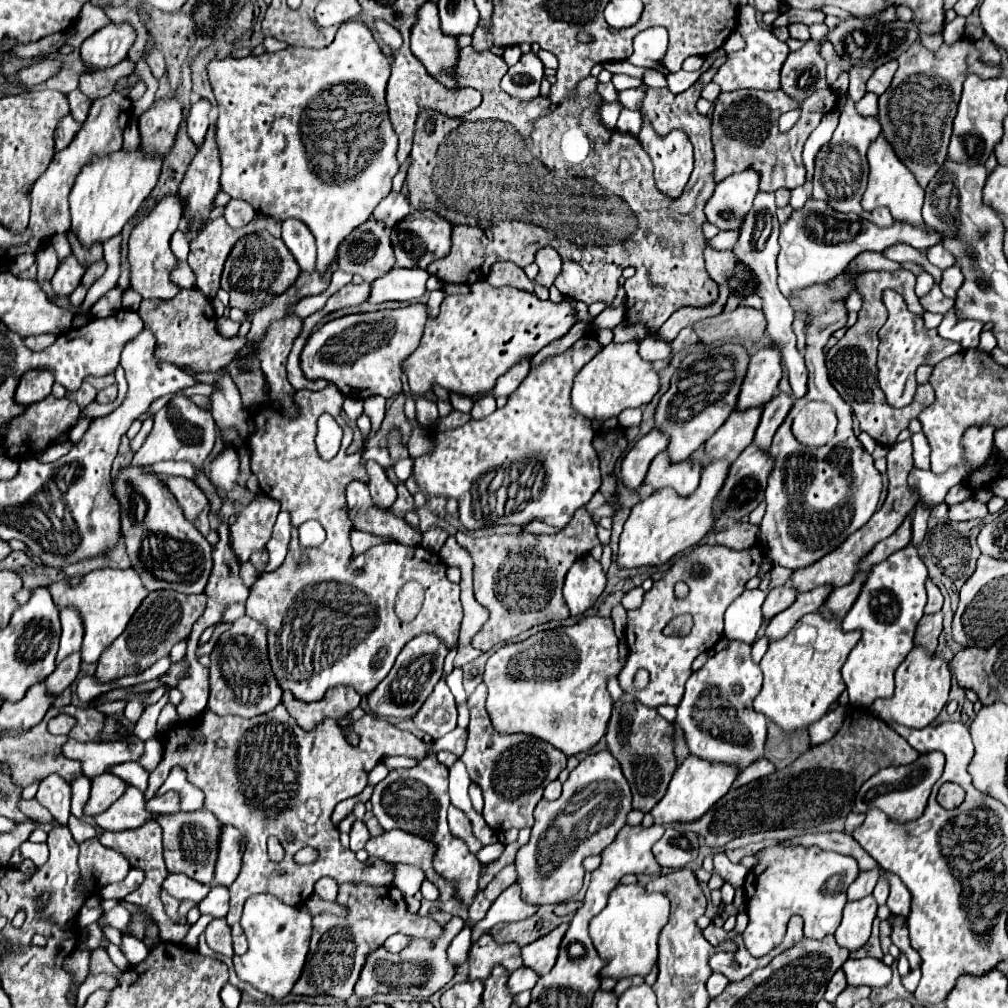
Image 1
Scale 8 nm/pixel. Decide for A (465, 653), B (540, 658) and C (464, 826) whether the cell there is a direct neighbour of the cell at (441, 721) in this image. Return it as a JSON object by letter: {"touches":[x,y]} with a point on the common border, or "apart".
{"A":{"touches":[454,658]},"B":"apart","C":"apart"}

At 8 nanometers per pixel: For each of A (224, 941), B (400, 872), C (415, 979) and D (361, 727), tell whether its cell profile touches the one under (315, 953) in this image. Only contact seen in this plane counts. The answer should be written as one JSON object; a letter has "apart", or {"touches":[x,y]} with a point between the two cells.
{"A":"apart","B":{"touches":[398,889]},"C":{"touches":[361,968]},"D":{"touches":[365,883]}}

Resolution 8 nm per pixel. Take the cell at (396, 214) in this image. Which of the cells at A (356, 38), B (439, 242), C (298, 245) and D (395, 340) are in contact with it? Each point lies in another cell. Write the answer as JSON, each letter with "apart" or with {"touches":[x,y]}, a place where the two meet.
{"A":{"touches":[379,203]},"B":{"touches":[400,220]},"C":"apart","D":"apart"}

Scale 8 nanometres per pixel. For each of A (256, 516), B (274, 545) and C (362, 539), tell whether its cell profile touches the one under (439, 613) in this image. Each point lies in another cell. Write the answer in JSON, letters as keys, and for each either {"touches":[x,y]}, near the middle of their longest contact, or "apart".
{"A":{"touches":[272,497]},"B":{"touches":[288,541]},"C":{"touches":[367,549]}}

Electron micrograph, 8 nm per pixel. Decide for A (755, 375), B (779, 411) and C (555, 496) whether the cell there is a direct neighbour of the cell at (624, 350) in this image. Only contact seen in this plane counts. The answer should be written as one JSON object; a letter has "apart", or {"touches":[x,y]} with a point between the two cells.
{"A":"apart","B":"apart","C":{"touches":[572,387]}}

